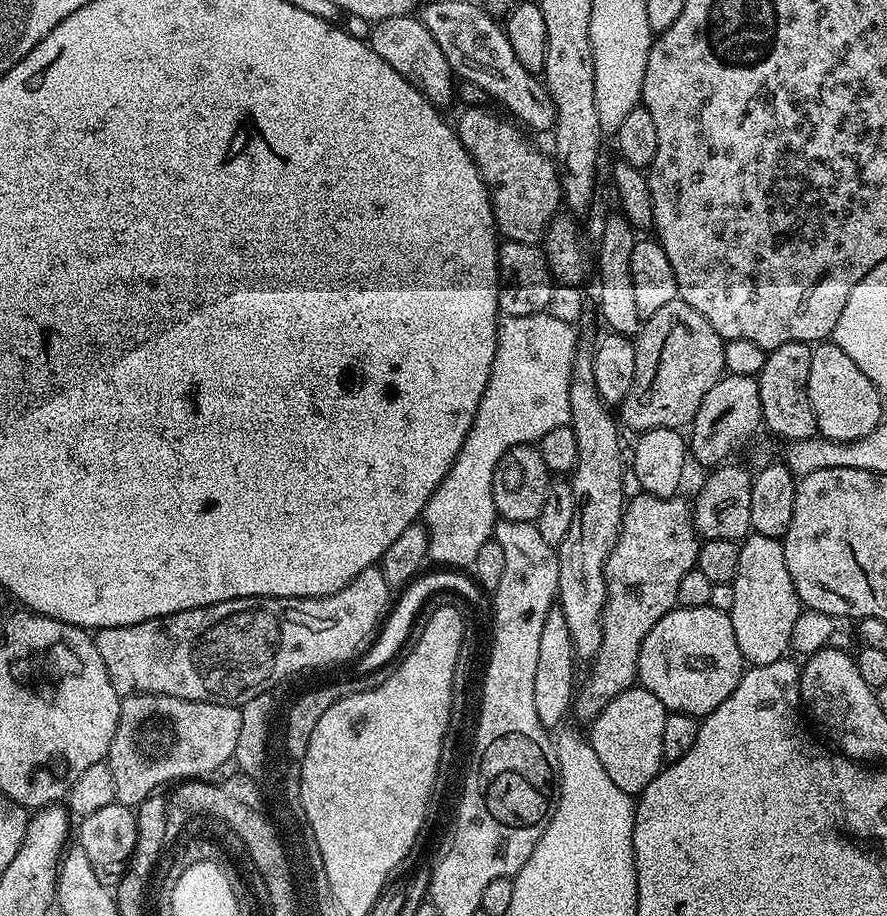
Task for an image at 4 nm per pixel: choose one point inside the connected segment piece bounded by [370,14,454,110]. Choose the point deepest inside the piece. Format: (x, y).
(404, 41)

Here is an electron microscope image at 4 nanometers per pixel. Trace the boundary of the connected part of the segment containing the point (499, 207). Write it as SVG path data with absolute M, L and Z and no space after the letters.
M468 106L463 109L465 112L461 114L460 121L455 121L454 124L456 137L460 139L472 161L476 163L480 176L488 188L488 197L492 199L492 213L496 219L499 235L504 240L536 244L541 239L548 221L557 215L559 208L556 207L561 207L562 204L557 165L551 155L543 156L530 141L524 140L525 133L511 119L503 120L498 113L480 107Z

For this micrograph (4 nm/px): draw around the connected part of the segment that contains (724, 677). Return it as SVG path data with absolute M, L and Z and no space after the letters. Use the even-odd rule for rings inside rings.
M675 607L668 612L654 626L654 630L650 630L650 634L646 634L646 638L642 642L642 650L638 654L638 662L636 663L636 674L639 683L646 690L650 690L654 694L654 698L658 698L658 702L662 702L662 706L669 712L681 712L687 716L695 716L703 718L711 714L718 706L722 706L722 702L726 702L726 698L730 698L730 694L734 694L734 690L738 686L740 677L746 671L746 661L744 655L738 650L738 642L734 638L734 626L732 625L731 615L714 607L706 608L682 608Z

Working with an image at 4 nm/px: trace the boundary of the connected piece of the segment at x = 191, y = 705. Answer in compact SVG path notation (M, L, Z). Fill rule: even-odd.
M149 692L125 695L106 757L116 787L115 803L139 806L159 789L159 784L207 777L207 772L235 757L238 730L242 730L240 708L230 704L155 696Z

